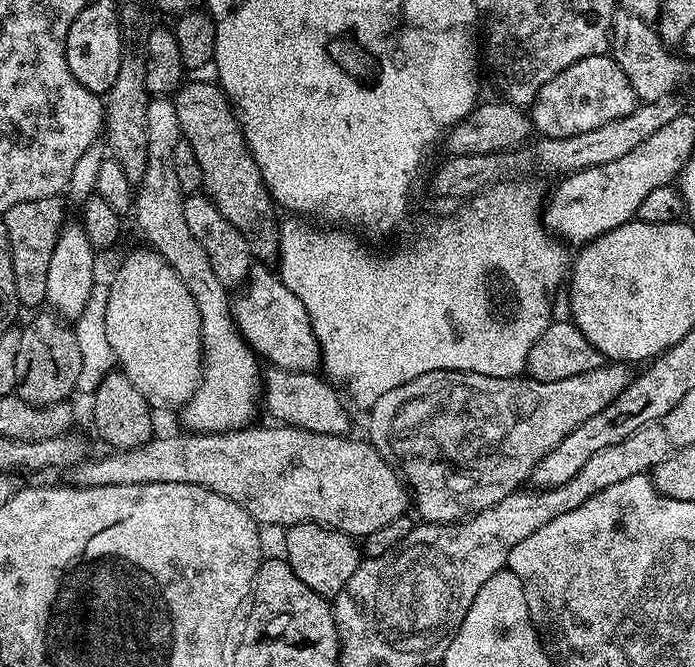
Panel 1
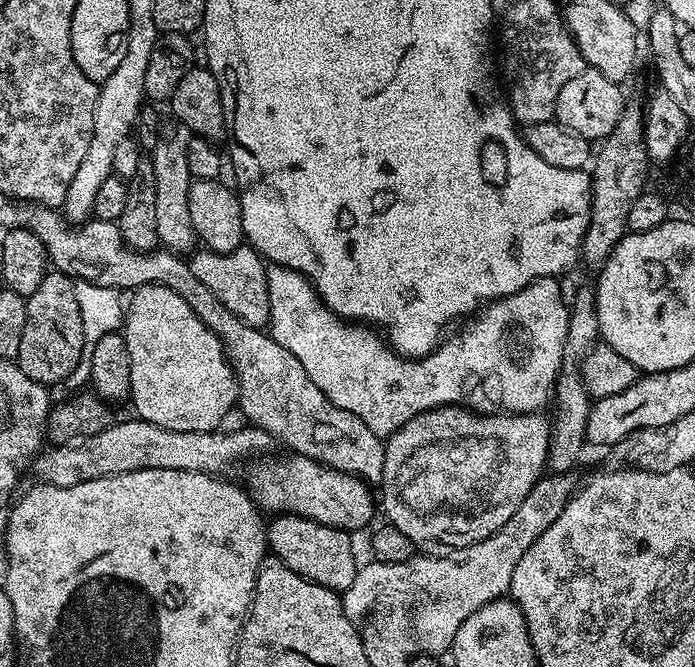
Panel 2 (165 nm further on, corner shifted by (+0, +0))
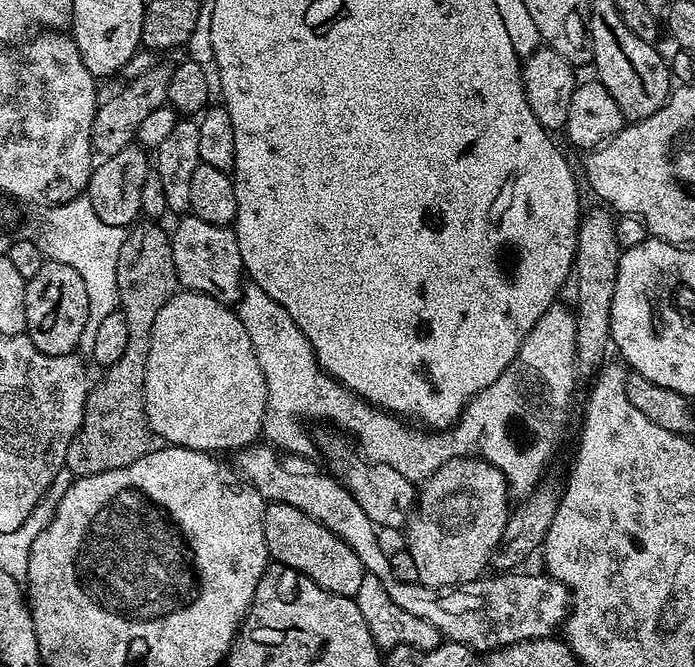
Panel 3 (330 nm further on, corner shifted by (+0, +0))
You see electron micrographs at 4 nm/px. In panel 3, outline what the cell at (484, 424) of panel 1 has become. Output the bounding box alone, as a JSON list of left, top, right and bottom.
[406,455,510,590]

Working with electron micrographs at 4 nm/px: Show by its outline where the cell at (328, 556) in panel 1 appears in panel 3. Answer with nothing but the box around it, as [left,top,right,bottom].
[264,503,366,598]

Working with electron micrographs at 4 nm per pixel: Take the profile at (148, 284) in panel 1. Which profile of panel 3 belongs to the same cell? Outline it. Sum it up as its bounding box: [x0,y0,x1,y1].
[144,290,268,454]

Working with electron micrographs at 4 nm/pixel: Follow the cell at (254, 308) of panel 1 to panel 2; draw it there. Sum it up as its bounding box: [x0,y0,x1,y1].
[188,246,270,329]

